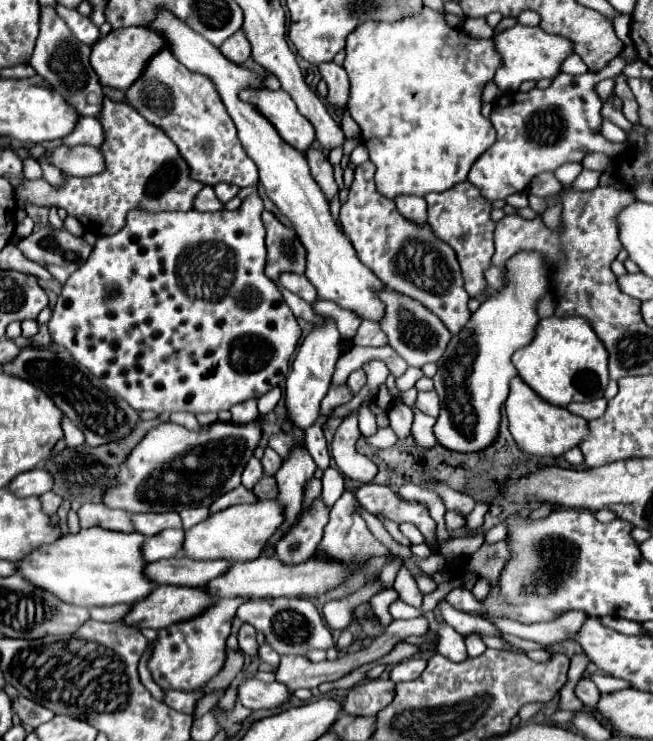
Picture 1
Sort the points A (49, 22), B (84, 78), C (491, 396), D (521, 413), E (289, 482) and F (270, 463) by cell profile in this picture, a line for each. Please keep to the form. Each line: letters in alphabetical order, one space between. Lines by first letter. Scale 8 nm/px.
A B
C
D
E
F

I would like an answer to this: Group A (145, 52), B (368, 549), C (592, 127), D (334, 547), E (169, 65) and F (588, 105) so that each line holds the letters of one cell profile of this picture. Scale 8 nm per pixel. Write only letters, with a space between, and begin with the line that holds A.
A
B D
C F
E

